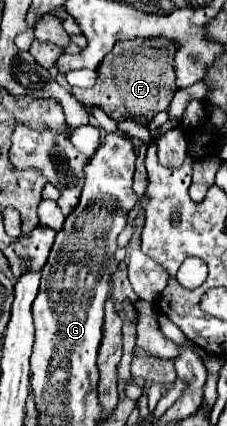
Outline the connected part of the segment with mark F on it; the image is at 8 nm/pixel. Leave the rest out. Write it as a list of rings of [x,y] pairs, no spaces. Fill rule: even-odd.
[[[144,38],[132,42],[116,42],[114,50],[100,62],[98,78],[92,88],[72,88],[72,94],[86,106],[98,106],[114,122],[134,120],[146,126],[158,112],[166,110],[176,86],[174,54],[176,44],[166,38]]]

